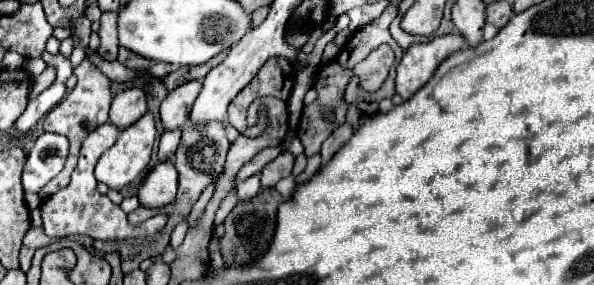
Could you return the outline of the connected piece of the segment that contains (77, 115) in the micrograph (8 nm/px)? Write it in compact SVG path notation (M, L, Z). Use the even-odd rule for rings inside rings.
M85 57L75 69L73 69L73 75L77 77L77 85L75 89L45 117L45 131L55 131L55 133L61 133L61 135L67 135L69 141L71 141L71 153L67 157L67 163L63 167L63 171L53 177L49 181L49 185L39 193L43 199L57 193L59 189L67 187L69 183L69 177L77 165L77 157L79 157L79 149L81 149L81 143L85 139L85 135L89 135L89 129L97 129L99 125L103 125L107 121L107 115L109 115L109 105L111 105L111 81L101 73L97 71L97 67L93 67L93 63L89 63L89 59Z

